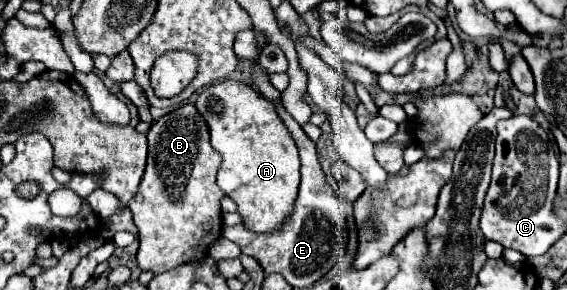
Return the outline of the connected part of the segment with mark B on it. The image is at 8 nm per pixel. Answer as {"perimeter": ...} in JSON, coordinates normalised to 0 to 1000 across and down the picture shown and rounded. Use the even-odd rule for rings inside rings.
{"perimeter":[[[328,359],[261,448],[261,566],[240,676],[229,690],[236,772],[243,779],[243,917],[272,945],[307,917],[356,897],[367,848],[392,800],[388,690],[395,662],[381,634],[392,538],[370,497],[370,448],[342,359]]]}

